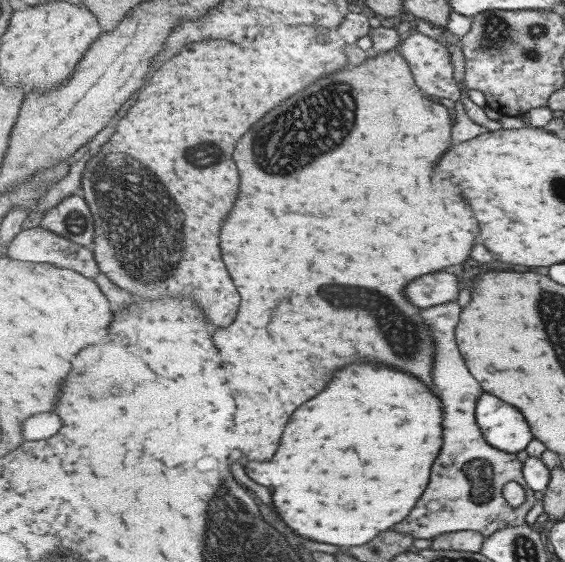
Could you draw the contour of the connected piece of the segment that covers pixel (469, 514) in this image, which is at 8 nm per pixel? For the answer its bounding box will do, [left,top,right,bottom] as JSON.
[393,302,537,539]

